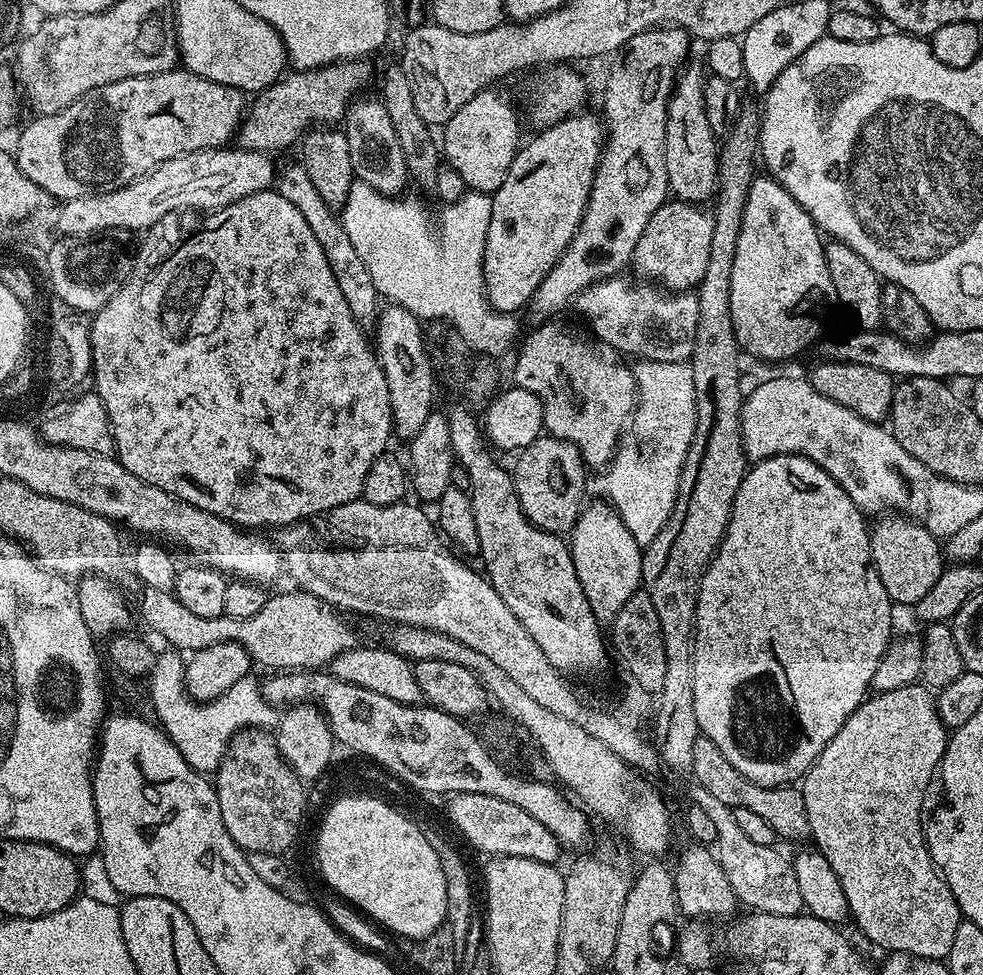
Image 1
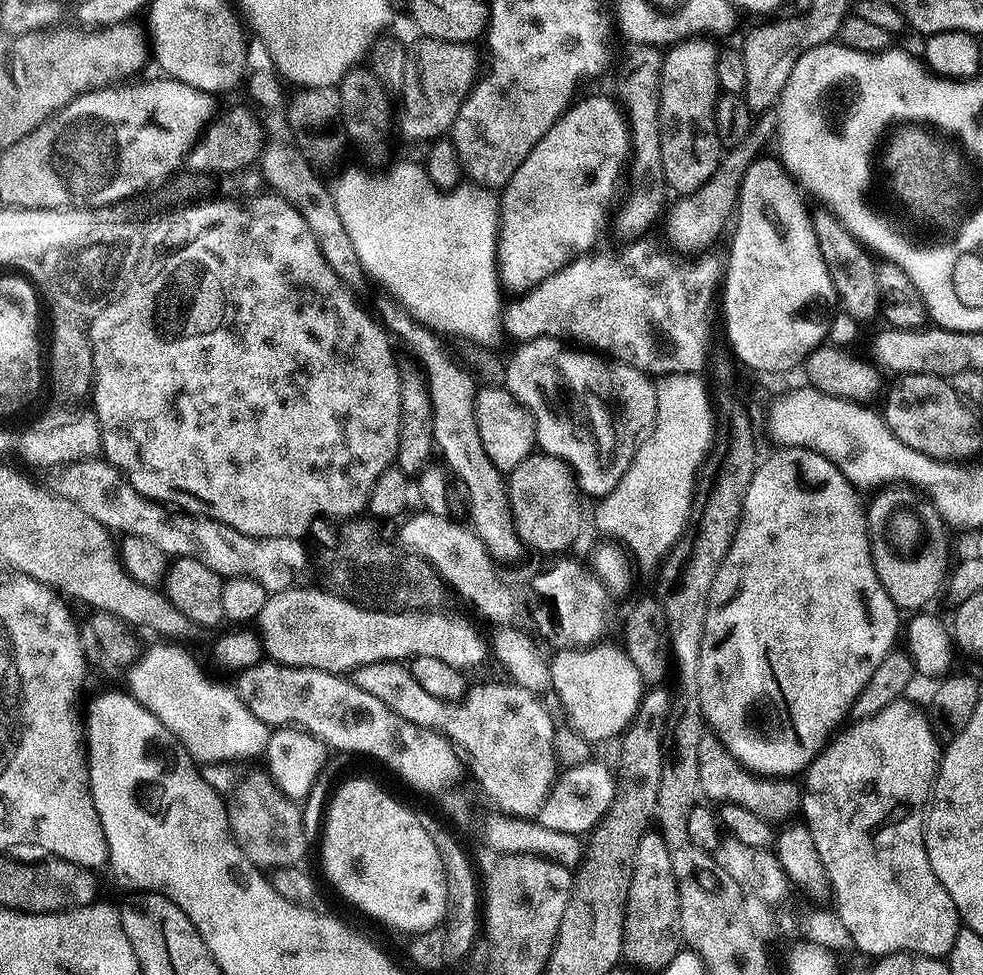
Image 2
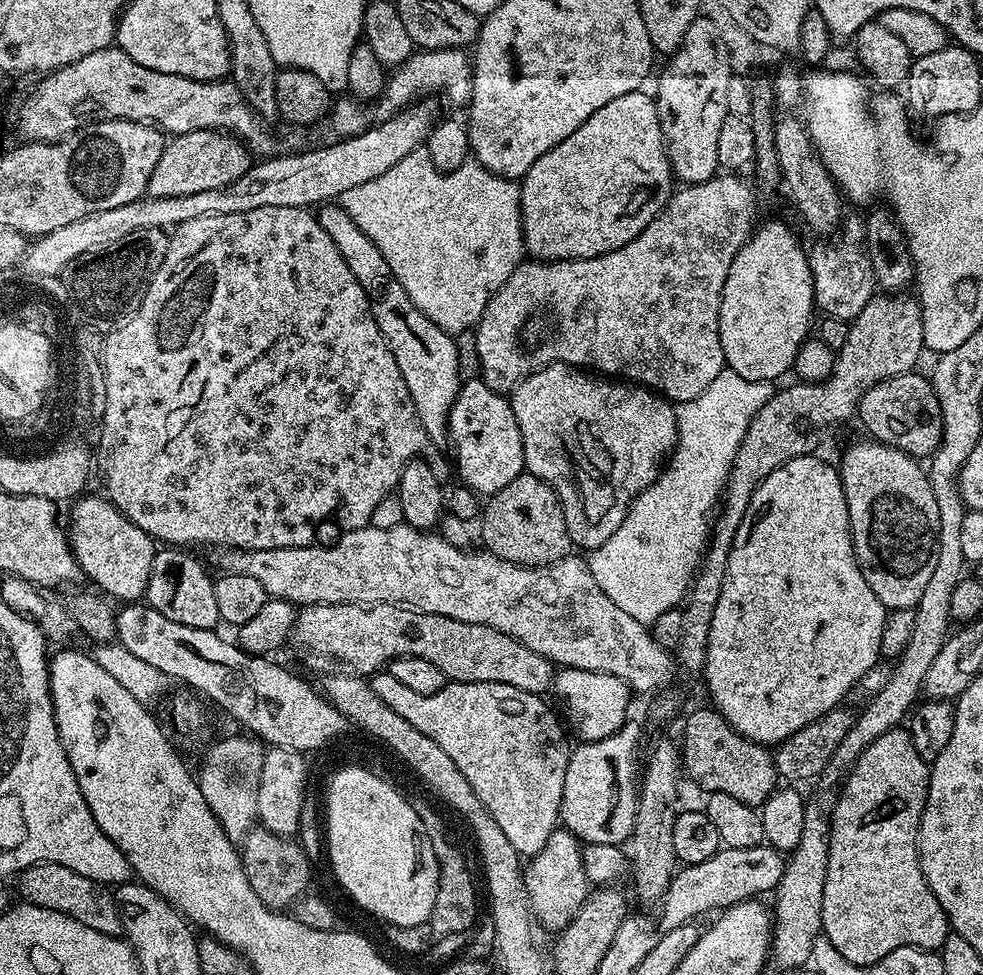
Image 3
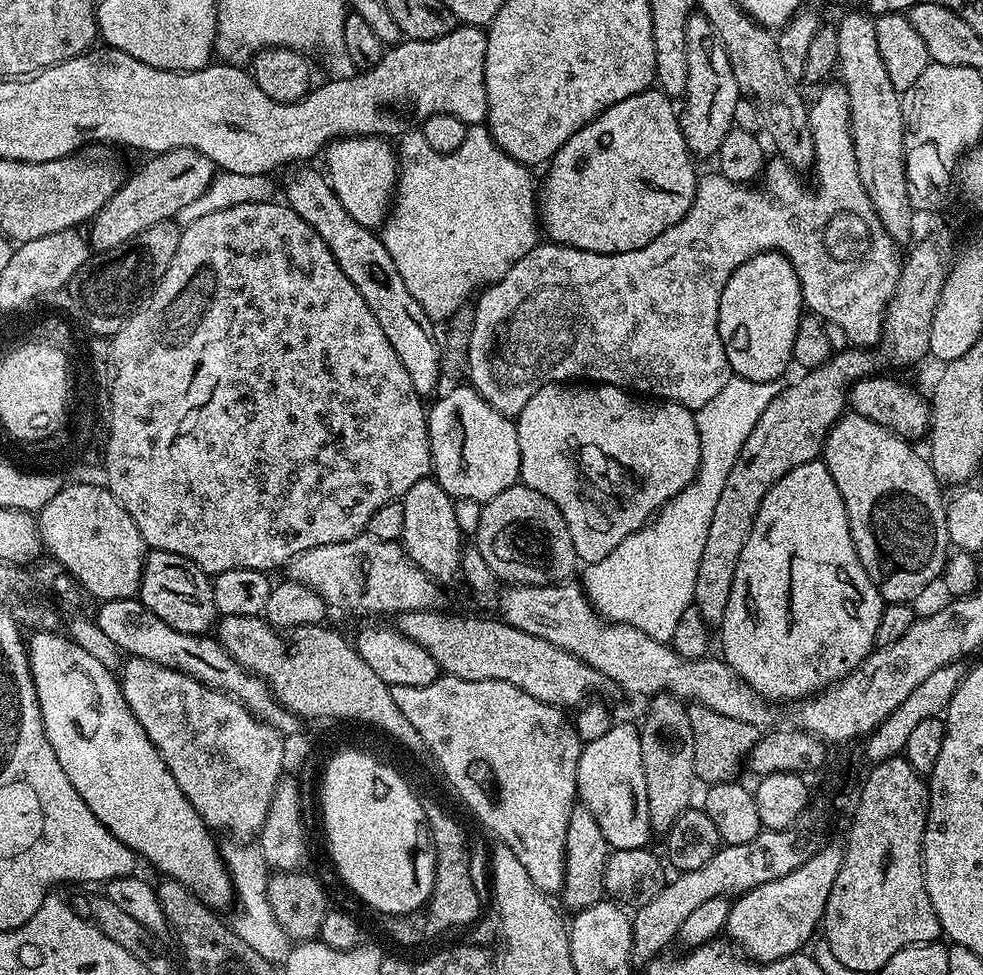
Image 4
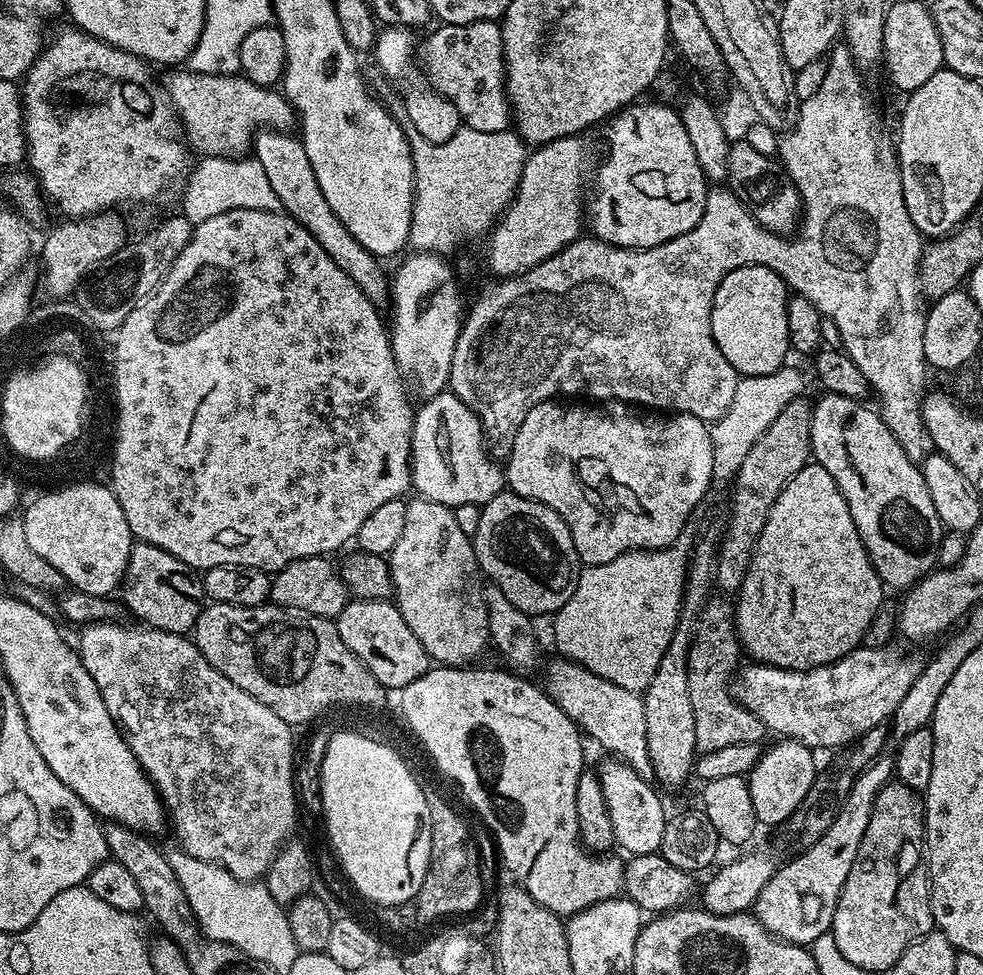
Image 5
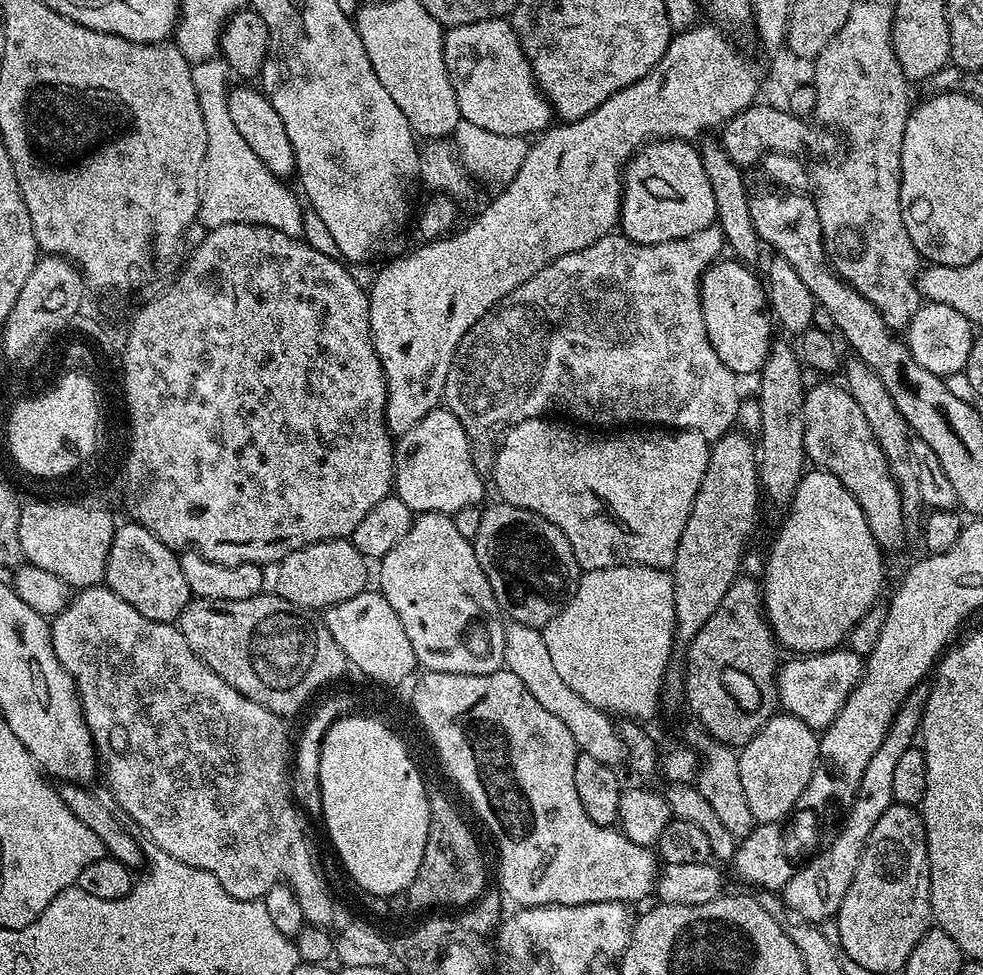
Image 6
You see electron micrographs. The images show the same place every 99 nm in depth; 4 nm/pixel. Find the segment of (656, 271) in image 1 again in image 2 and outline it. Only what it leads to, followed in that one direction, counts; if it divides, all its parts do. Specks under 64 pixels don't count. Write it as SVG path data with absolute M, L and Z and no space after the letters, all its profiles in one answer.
M749 138L737 148L731 149L721 159L720 164L714 170L714 174L698 190L681 195L680 200L672 209L667 209L668 221L665 222L664 232L673 249L680 254L700 254L720 234L724 228L724 219L731 217L736 211L736 205L740 199L740 183L746 174L748 165L756 159L761 151L756 138Z

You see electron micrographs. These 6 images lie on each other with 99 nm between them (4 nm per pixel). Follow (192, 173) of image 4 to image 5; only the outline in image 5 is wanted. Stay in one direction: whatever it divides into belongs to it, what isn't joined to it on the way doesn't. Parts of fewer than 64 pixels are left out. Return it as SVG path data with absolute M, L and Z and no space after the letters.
M109 210L106 212L98 212L95 216L85 216L83 218L68 218L65 219L63 222L65 224L60 224L57 226L56 229L53 230L52 233L49 234L48 237L44 240L44 276L43 272L42 275L39 277L38 280L38 292L40 295L40 292L45 301L63 301L65 298L71 297L73 293L77 291L77 288L79 285L83 282L84 277L90 275L90 273L95 270L99 266L99 264L102 263L106 258L110 258L110 254L114 254L116 251L118 251L119 248L122 247L122 245L126 242L126 235L124 236L124 220L122 217L120 217L121 213L116 210Z

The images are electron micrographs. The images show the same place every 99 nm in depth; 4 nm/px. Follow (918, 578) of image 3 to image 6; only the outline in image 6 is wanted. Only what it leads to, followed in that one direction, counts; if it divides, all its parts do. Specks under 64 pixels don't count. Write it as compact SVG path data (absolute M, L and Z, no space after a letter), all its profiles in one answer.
M824 382L805 391L804 455L816 463L813 465L817 469L834 474L854 494L881 549L888 550L899 542L906 523L900 488L886 462L886 454L882 454L882 446L874 439L874 430L870 430L867 411L857 397L855 400L846 389Z

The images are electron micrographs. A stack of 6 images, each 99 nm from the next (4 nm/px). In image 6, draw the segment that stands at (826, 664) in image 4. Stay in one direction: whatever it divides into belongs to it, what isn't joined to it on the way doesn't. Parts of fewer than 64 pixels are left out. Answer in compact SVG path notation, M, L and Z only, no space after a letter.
M805 471L786 511L788 513L772 540L768 561L764 564L764 615L768 617L772 635L781 649L789 648L792 654L831 652L847 641L849 632L862 614L881 599L880 587L884 584L882 549L876 543L866 522L866 514L862 506L858 506L854 494L850 494L850 490L846 490L846 486L829 472Z

